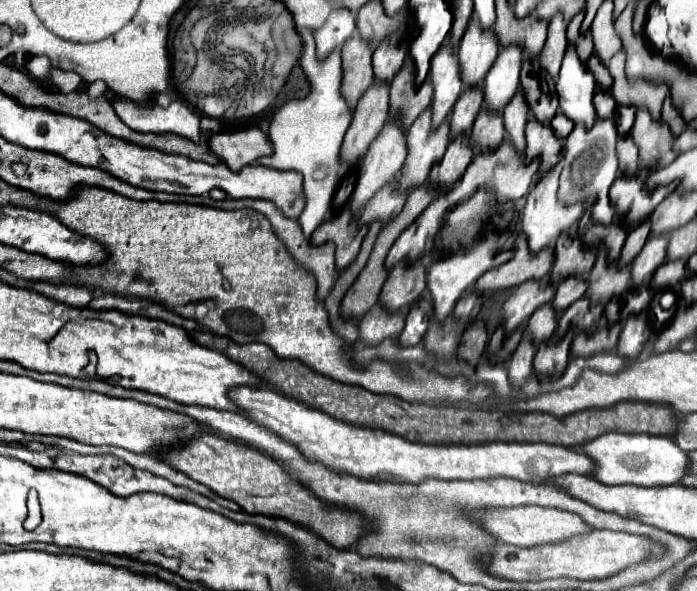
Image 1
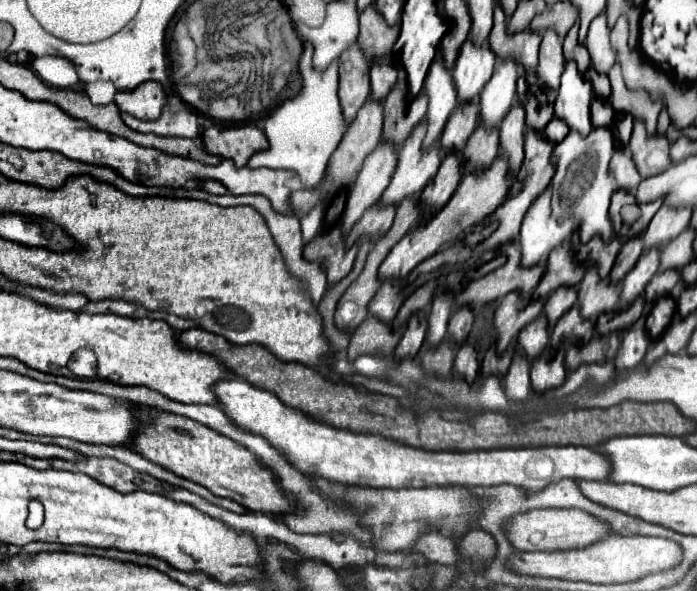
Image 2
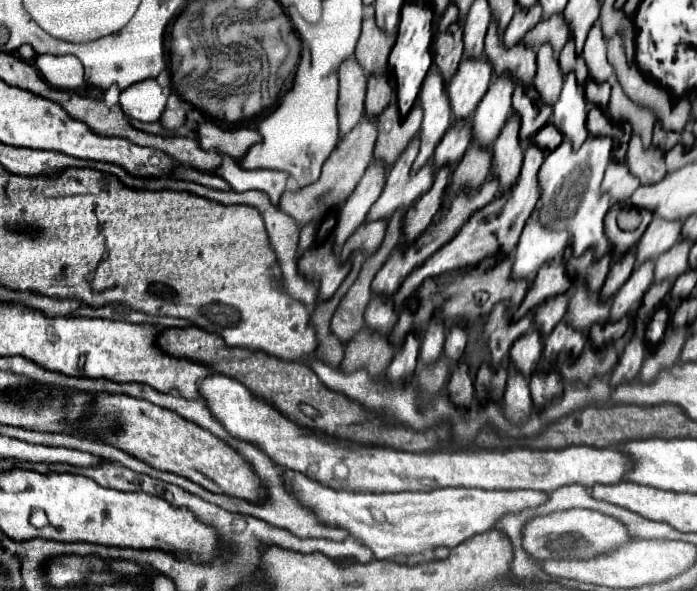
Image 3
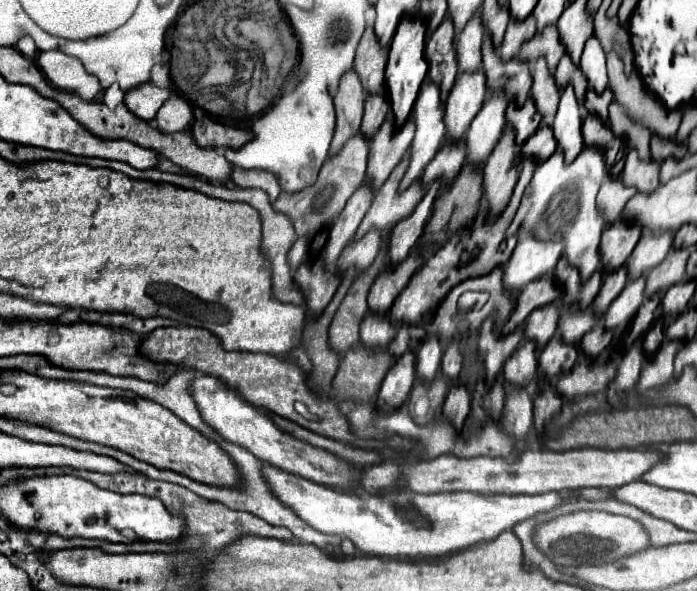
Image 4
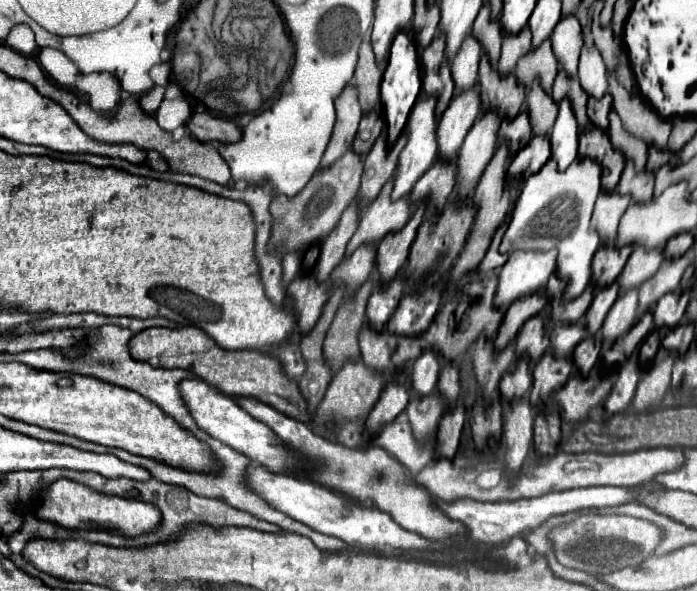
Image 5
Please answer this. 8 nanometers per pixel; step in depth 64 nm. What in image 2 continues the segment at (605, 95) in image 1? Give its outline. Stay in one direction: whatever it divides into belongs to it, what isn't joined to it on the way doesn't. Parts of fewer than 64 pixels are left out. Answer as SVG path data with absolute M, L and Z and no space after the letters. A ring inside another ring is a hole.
M594 98L592 102L592 124L594 127L610 127L612 124L614 110L608 100Z

